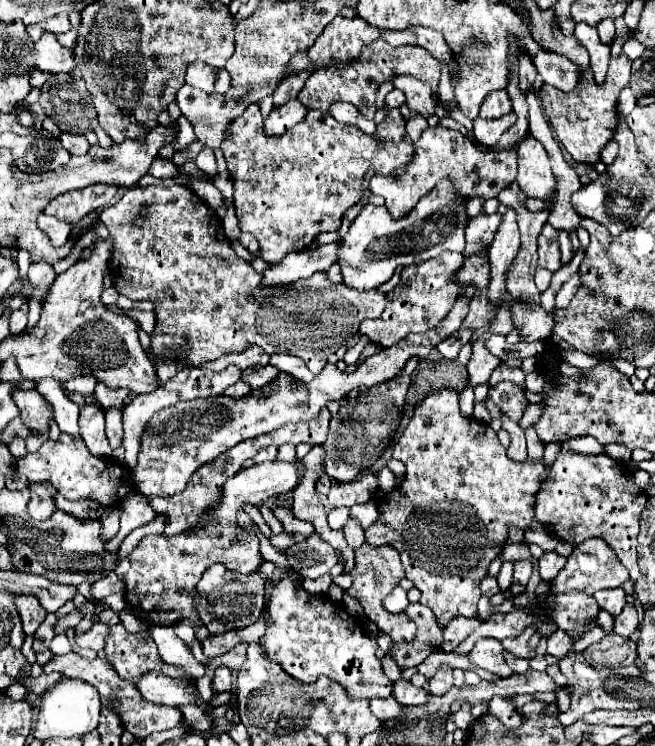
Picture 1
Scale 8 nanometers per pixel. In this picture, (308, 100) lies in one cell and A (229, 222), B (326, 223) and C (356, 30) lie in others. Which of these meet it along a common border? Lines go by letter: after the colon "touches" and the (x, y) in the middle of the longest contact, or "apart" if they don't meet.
A: apart
B: touches (319, 110)
C: touches (351, 59)

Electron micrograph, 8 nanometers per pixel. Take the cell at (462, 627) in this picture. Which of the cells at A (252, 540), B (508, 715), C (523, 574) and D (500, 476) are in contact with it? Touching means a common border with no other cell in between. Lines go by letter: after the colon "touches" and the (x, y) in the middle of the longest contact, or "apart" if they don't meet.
A: apart
B: apart
C: apart
D: touches (459, 616)

